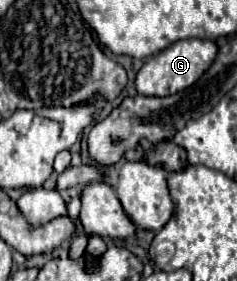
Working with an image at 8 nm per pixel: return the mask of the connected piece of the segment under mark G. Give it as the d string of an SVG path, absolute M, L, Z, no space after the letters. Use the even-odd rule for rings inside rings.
M185 39L169 45L163 49L159 55L153 55L139 71L135 77L135 89L139 95L149 95L149 97L165 97L173 95L177 91L183 91L191 87L213 63L217 55L217 45L213 41L203 41L203 39Z

